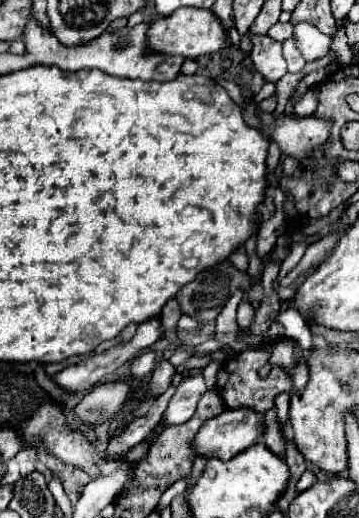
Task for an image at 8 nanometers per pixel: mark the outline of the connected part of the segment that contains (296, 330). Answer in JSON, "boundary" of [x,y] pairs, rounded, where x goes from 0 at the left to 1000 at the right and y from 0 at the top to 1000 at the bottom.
{"boundary":[[[797,595],[797,598],[774,602],[769,622],[791,633],[791,649],[819,653],[847,672],[847,680],[858,680],[869,672],[869,641],[825,595]]]}

